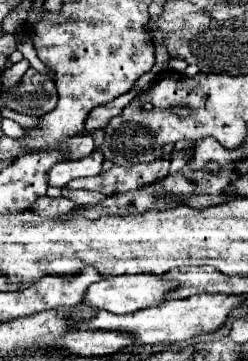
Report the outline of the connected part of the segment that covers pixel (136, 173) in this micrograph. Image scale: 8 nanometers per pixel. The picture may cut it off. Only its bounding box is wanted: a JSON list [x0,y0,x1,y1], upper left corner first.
[72,158,170,196]

